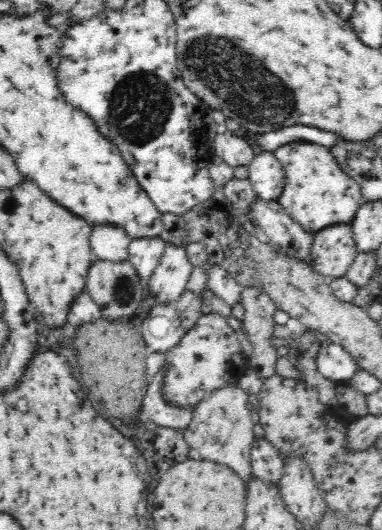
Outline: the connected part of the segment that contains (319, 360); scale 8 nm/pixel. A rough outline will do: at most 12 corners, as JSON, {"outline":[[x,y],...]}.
{"outline":[[342,345],[321,347],[317,371],[335,383],[350,383],[359,364]]}

